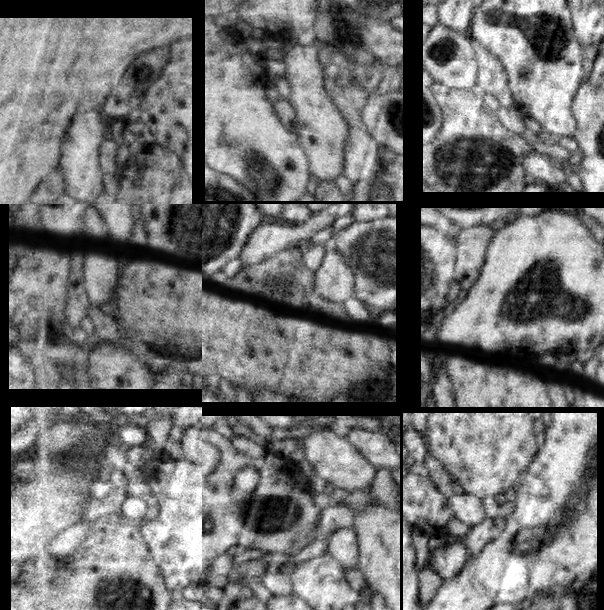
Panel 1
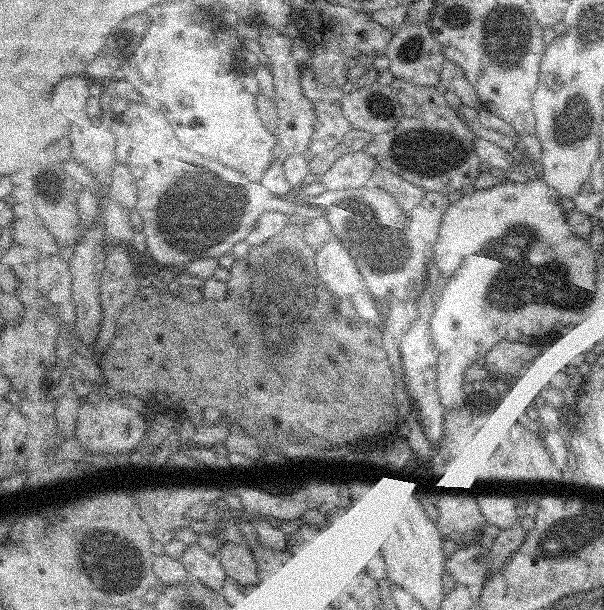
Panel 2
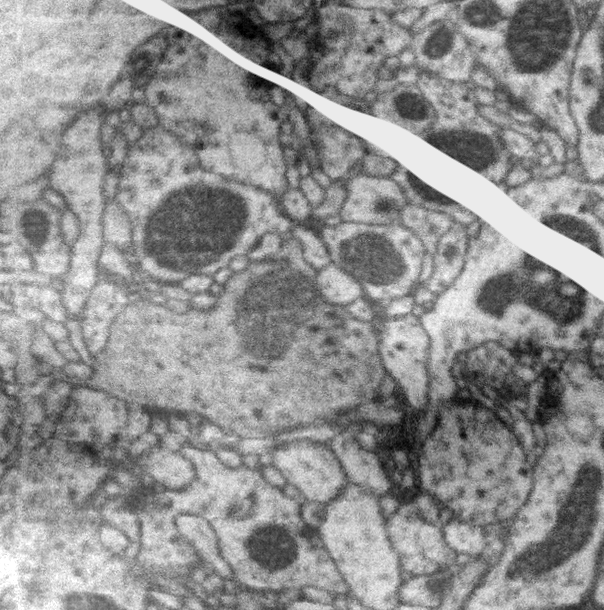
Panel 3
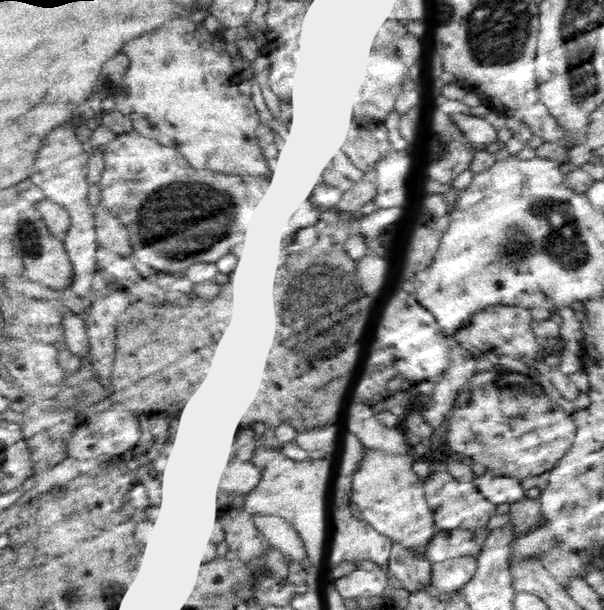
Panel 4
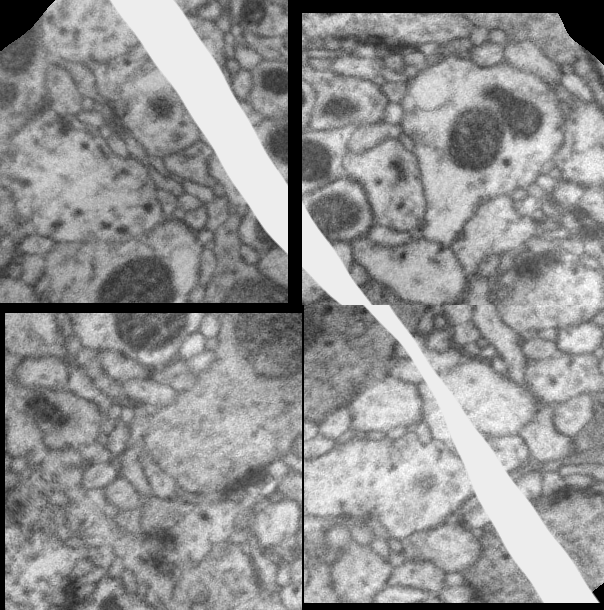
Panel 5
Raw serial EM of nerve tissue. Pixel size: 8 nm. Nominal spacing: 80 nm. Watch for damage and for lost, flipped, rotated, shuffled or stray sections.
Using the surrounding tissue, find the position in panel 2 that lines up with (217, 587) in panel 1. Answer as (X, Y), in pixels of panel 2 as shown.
(212, 538)

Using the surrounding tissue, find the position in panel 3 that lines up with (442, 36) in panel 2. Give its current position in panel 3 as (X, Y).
(468, 31)

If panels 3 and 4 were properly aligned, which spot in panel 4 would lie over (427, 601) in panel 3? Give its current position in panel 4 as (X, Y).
(465, 554)

